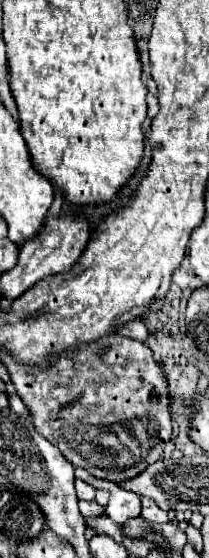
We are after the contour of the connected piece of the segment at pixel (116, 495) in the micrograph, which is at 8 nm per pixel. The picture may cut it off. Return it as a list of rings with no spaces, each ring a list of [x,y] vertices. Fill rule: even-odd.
[[[74,467],[74,474],[76,478],[79,478],[96,489],[107,489],[111,492],[111,498],[109,498],[109,504],[105,506],[105,514],[113,520],[113,522],[127,522],[131,518],[137,518],[141,514],[141,500],[139,496],[127,492],[127,490],[121,490],[117,484],[105,480],[97,479],[89,474],[83,468]]]

